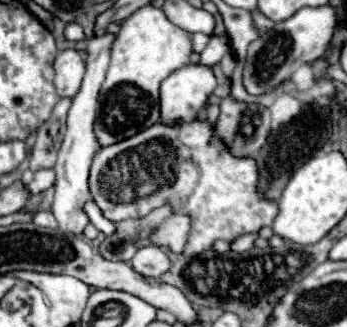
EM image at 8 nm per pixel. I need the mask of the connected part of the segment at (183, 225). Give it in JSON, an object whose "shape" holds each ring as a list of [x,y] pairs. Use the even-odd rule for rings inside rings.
{"shape":[[[171,214],[169,218],[165,218],[165,222],[161,222],[161,226],[157,226],[157,230],[153,230],[153,234],[149,234],[151,244],[161,246],[161,248],[169,248],[171,252],[183,252],[183,246],[187,242],[187,234],[191,228],[191,218],[183,216],[183,214]]]}

